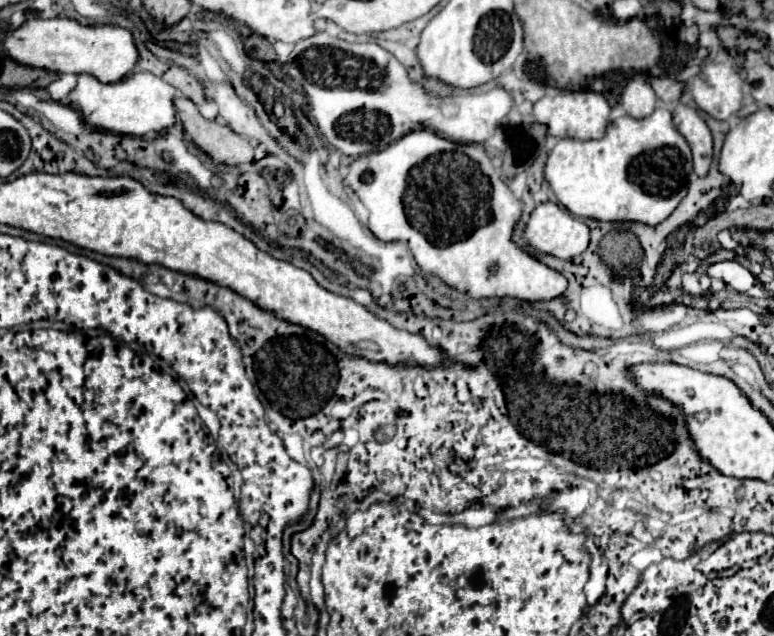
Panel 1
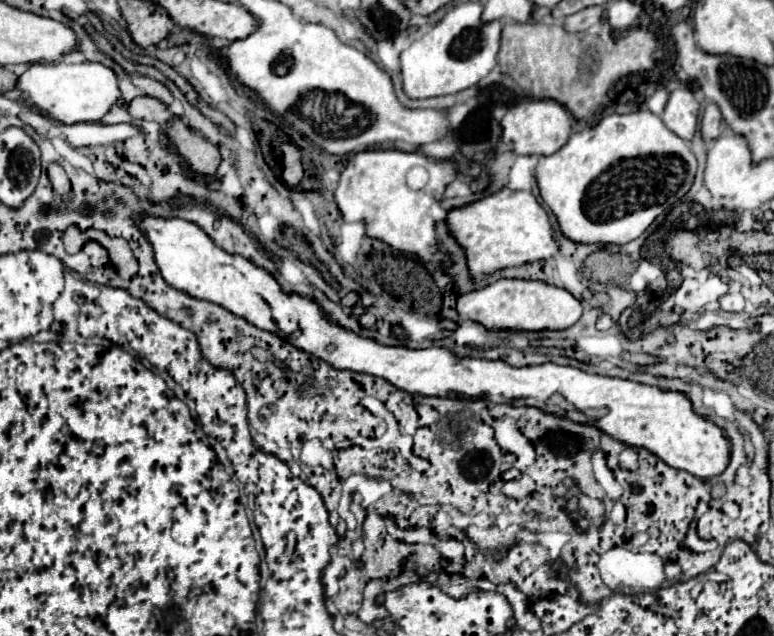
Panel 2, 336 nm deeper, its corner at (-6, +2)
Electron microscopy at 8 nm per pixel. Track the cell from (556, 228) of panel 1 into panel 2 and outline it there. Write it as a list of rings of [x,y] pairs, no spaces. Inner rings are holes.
[[[501,188],[499,192],[465,204],[463,208],[449,210],[445,214],[445,222],[449,226],[449,234],[465,252],[473,282],[483,280],[483,276],[489,276],[495,270],[547,260],[557,254],[549,216],[531,192]]]

